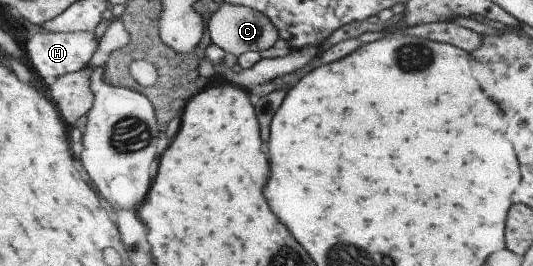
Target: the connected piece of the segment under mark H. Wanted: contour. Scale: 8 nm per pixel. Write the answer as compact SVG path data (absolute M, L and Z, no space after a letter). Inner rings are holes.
M38 32L25 44L26 53L36 72L51 85L58 76L83 71L98 50L98 41L93 32Z

